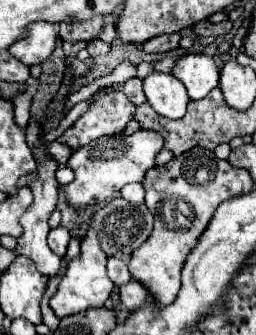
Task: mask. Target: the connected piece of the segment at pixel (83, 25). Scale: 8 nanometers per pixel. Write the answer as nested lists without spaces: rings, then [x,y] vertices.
[[[94,16],[84,22],[62,22],[60,24],[60,36],[62,40],[68,42],[78,42],[78,40],[94,40],[100,30],[104,28],[104,16]]]

